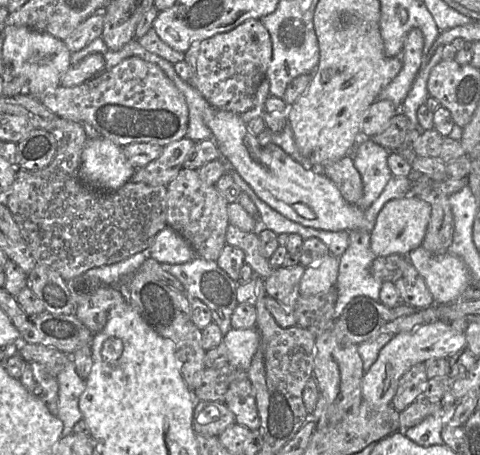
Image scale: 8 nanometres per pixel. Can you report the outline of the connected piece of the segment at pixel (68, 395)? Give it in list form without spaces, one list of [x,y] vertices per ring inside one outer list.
[[[72,359],[56,378],[59,385],[57,417],[63,422],[62,438],[71,434],[76,422],[82,419],[78,401],[85,389],[85,381],[77,374]]]

